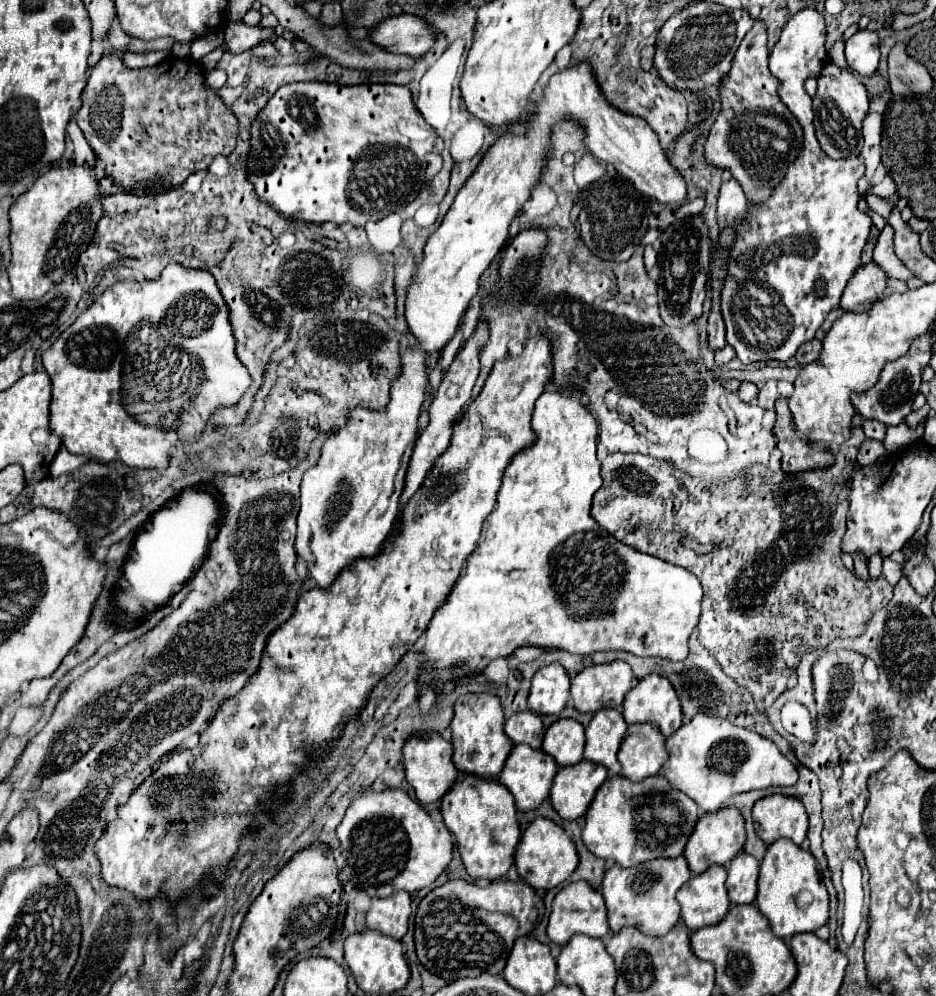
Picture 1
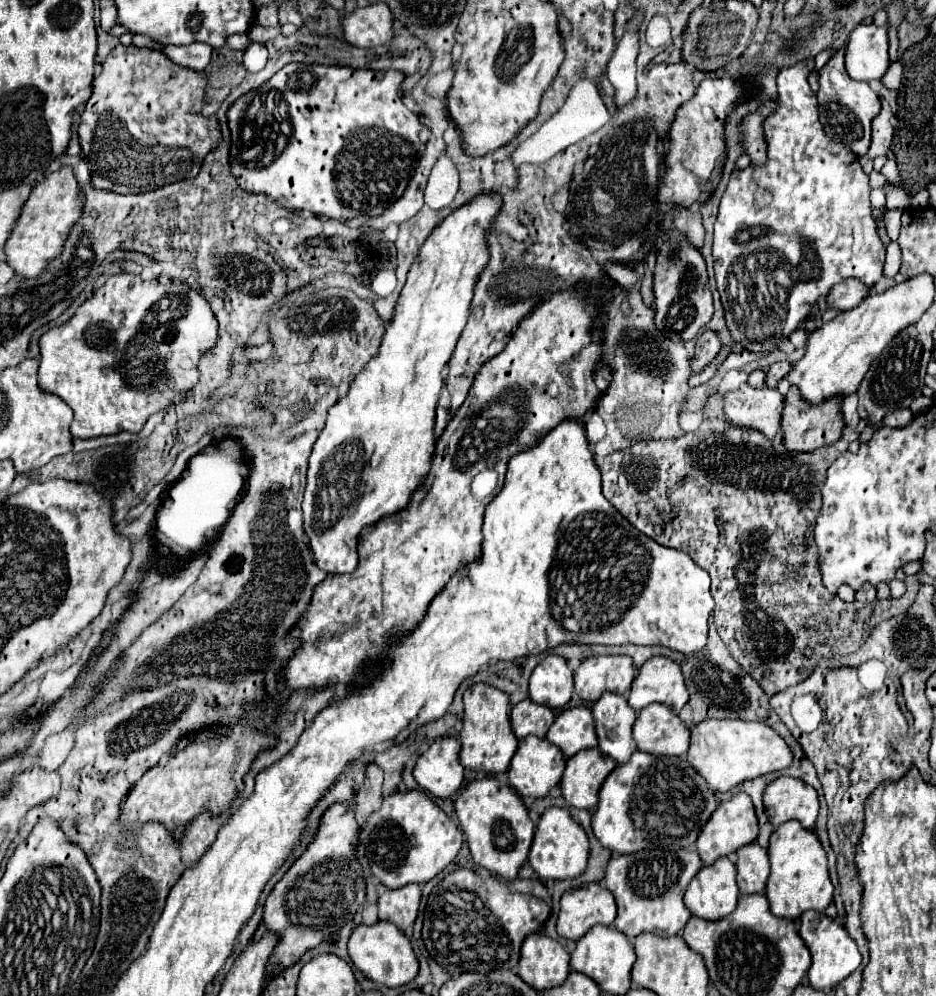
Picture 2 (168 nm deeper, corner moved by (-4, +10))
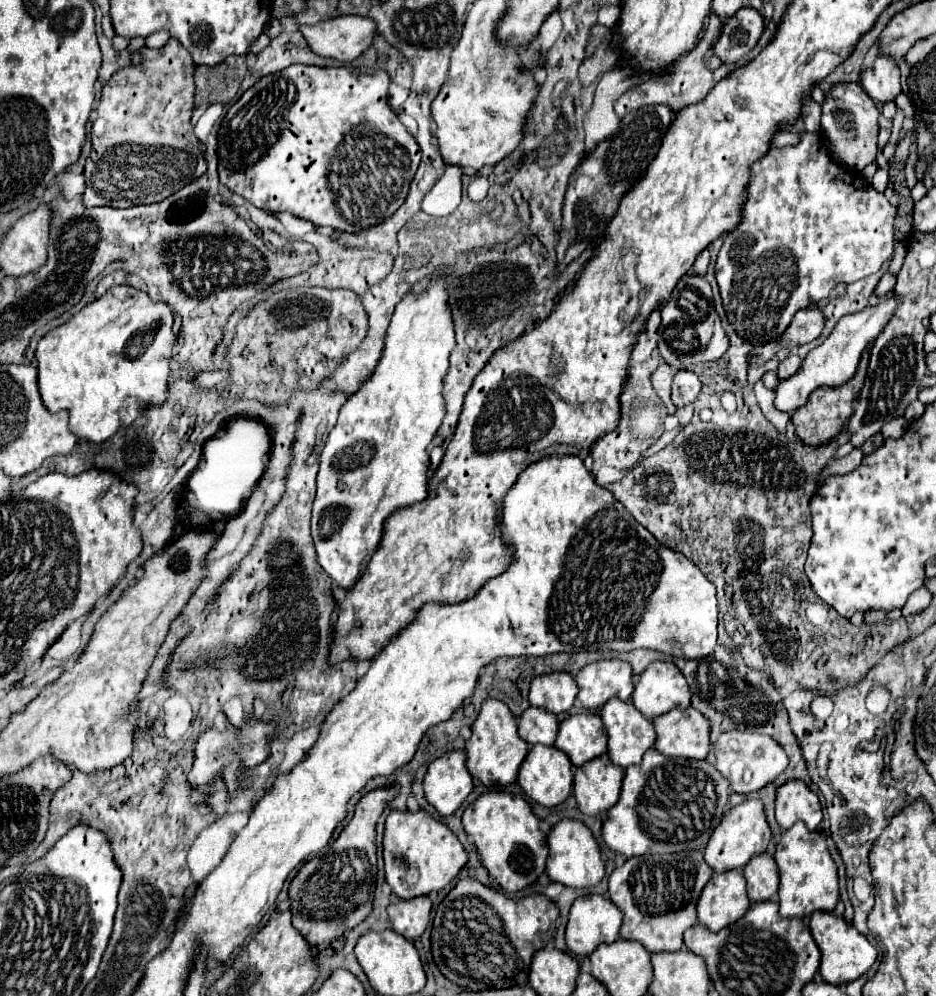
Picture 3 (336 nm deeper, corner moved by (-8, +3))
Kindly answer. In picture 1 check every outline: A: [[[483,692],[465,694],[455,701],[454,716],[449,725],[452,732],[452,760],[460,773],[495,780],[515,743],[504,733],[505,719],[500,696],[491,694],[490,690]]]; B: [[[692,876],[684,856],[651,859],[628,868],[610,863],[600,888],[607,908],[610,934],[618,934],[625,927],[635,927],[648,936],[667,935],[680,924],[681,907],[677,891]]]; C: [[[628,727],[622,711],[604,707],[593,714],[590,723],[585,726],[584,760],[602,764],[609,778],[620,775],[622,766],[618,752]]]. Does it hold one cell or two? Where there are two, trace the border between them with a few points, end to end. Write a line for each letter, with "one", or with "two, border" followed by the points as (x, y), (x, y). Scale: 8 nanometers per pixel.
A: one
B: one
C: one

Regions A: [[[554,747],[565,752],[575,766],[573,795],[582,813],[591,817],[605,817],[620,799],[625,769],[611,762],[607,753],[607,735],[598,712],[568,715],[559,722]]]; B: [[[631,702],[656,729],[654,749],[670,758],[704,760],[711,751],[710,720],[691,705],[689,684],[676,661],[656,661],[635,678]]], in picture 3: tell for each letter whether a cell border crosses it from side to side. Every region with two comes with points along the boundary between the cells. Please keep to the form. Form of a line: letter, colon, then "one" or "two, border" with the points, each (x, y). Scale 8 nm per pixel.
A: two, border (606, 753), (588, 759), (575, 767)
B: two, border (691, 705), (683, 709), (675, 708), (667, 711), (653, 721)

